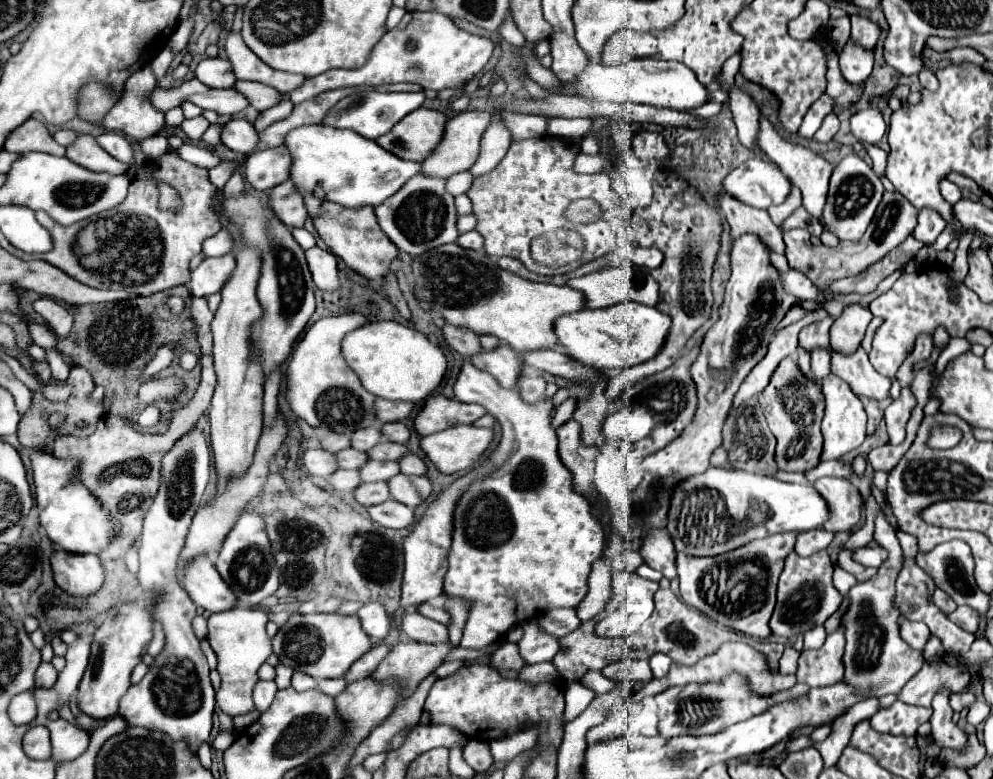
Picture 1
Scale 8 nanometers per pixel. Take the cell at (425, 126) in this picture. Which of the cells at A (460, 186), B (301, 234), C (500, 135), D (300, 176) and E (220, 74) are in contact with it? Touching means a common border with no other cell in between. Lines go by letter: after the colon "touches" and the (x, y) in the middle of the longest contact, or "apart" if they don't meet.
A: apart
B: apart
C: apart
D: touches (394, 153)
E: apart

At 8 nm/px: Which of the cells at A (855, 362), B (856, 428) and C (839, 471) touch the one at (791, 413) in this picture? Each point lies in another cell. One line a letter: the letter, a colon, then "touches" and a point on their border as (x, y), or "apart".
A: apart
B: touches (821, 421)
C: touches (813, 467)

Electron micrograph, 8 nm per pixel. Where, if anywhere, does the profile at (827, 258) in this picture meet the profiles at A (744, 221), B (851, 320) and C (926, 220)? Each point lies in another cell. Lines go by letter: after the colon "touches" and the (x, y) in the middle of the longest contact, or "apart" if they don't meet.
A: touches (784, 243)
B: apart
C: touches (916, 223)

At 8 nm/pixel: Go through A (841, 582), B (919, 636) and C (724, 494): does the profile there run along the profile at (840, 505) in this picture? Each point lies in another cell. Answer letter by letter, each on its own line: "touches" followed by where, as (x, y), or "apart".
A: apart
B: apart
C: touches (826, 503)

